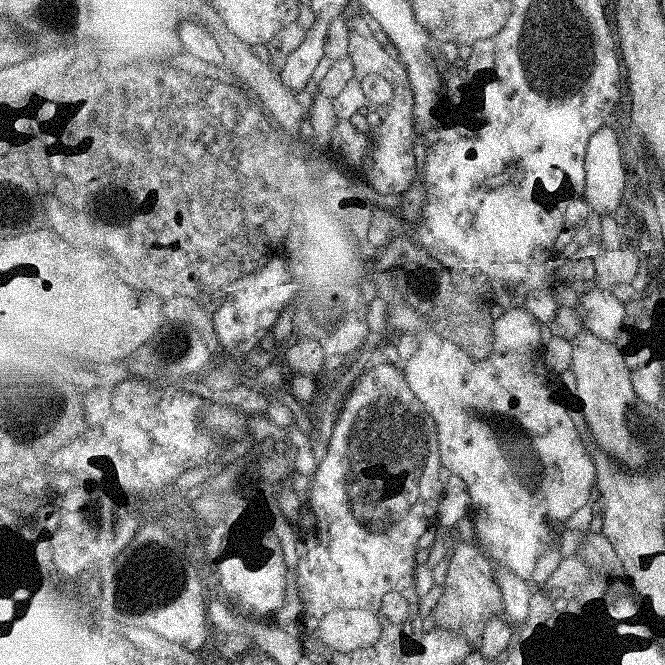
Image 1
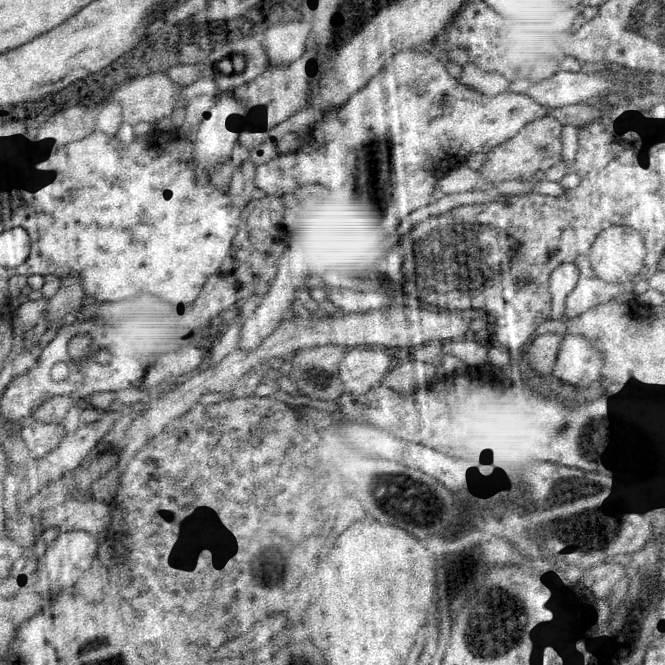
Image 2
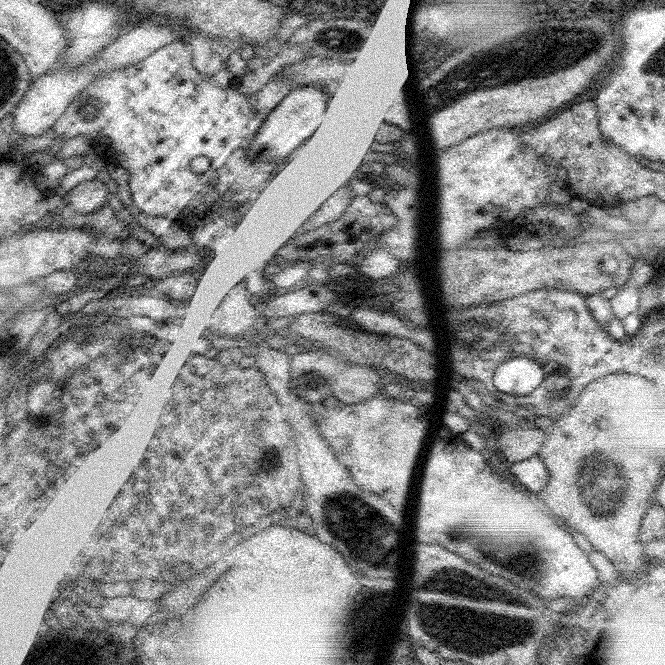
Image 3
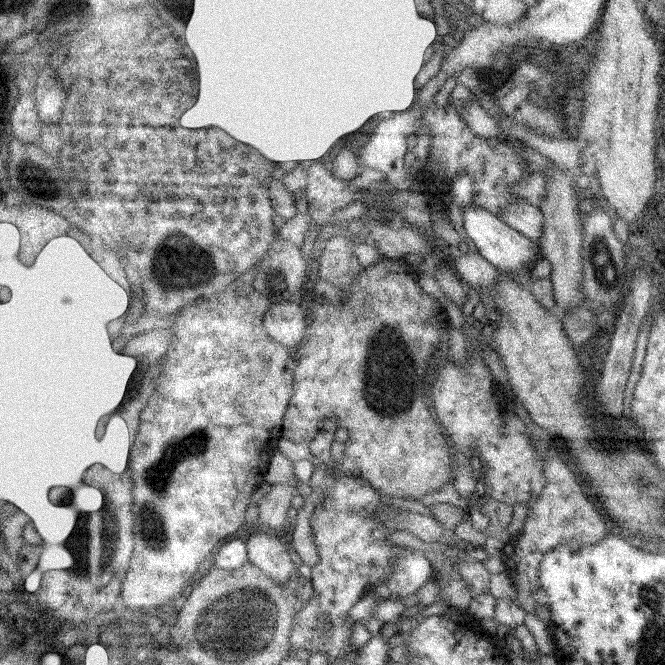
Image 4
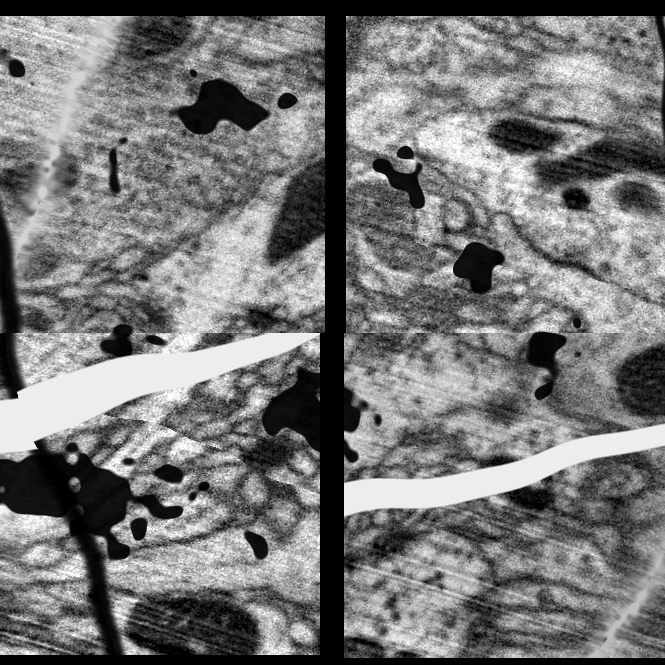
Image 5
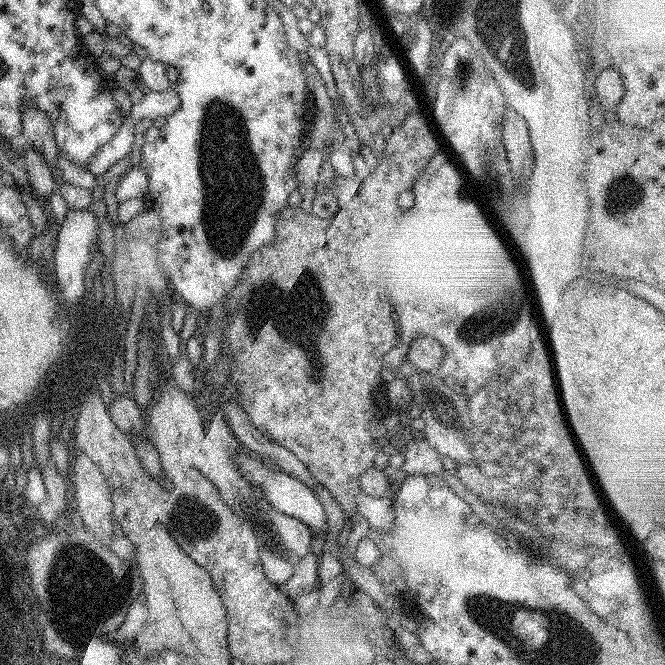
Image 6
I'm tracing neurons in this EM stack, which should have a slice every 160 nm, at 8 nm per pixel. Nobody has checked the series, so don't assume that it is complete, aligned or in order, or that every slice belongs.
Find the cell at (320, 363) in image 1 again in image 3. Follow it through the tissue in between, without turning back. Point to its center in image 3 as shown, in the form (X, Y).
(358, 381)

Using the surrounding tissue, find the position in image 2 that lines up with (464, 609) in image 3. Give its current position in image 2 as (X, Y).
(585, 510)

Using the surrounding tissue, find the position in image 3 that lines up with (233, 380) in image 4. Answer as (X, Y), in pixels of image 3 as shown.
(395, 446)

